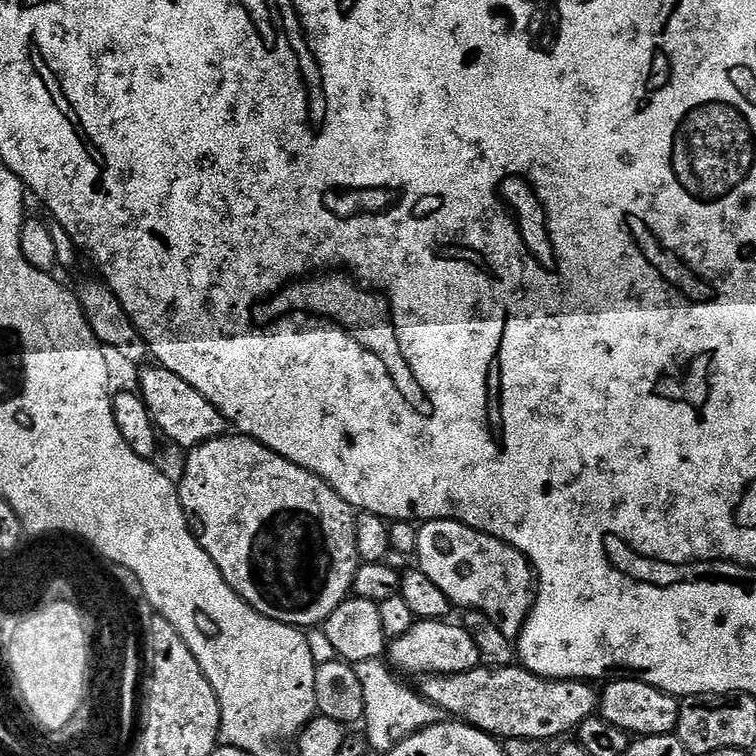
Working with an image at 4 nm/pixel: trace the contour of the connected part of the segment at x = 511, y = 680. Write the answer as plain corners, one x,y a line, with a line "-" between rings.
481,666
449,676
426,676
419,681
418,691
434,706
440,708
441,713
450,715
457,721
471,724
473,728
487,732
488,735
499,738
501,741
534,740
545,742
555,736
567,737
575,733
587,716
593,715
598,708
598,692
591,683
583,680
547,680
538,674
529,672
523,666
509,666
505,668
491,668

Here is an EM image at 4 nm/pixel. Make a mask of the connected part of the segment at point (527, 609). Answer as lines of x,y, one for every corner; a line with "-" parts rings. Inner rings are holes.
452,520
452,586
438,586
438,590
457,609
478,611
490,618
506,638
515,642
532,612
534,573
528,559
514,546

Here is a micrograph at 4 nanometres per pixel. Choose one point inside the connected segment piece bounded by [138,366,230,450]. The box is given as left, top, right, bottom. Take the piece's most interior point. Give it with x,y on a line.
181,414

